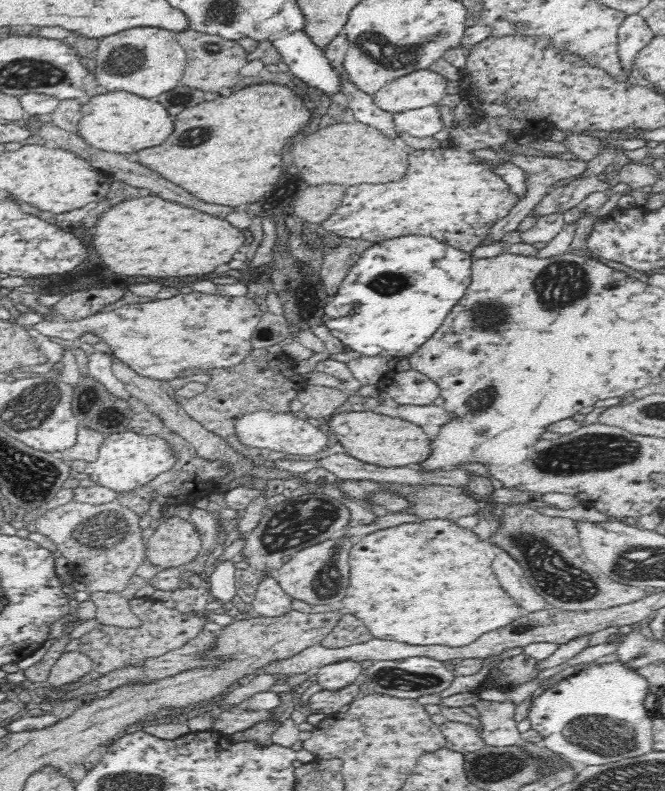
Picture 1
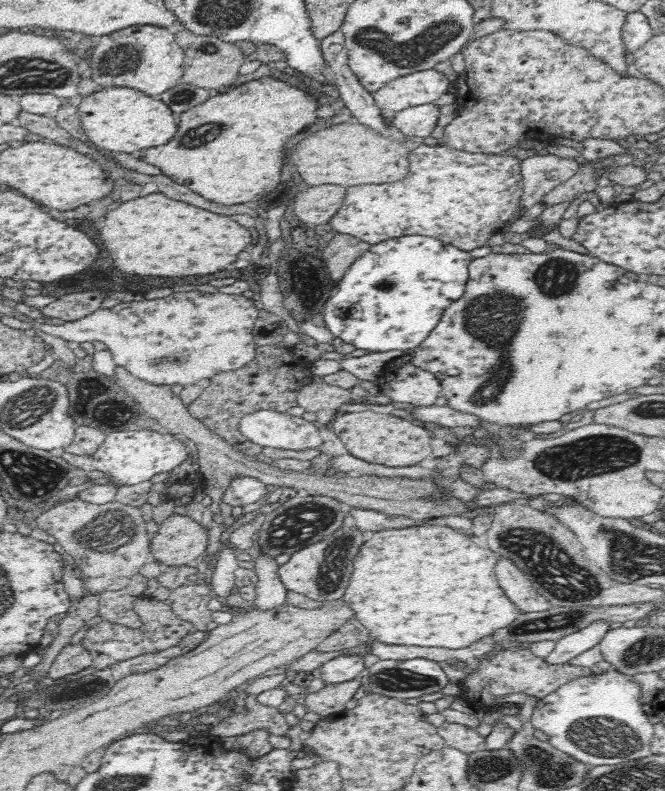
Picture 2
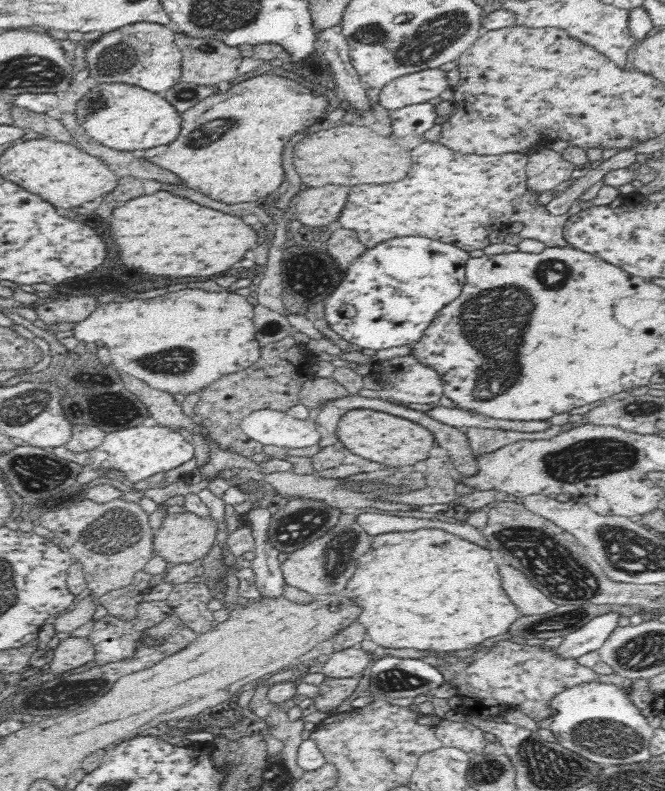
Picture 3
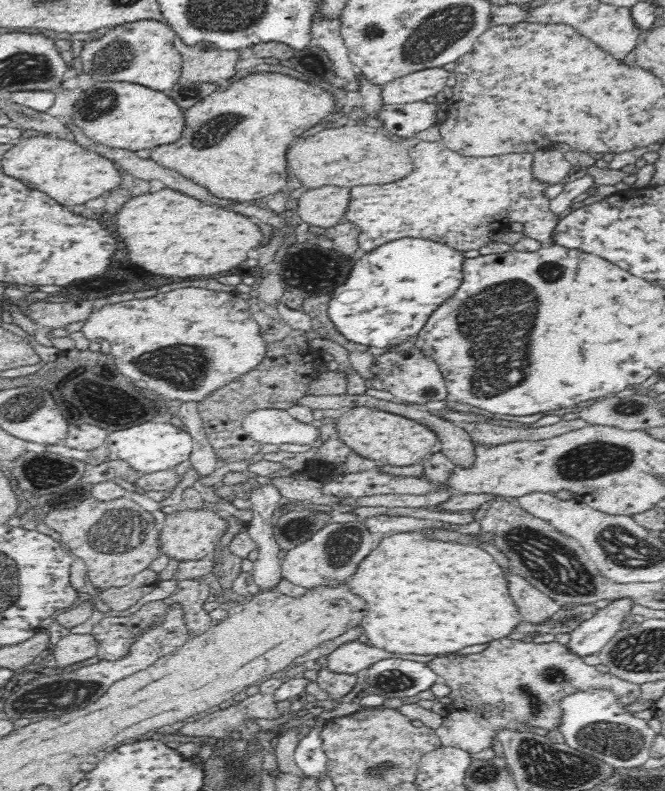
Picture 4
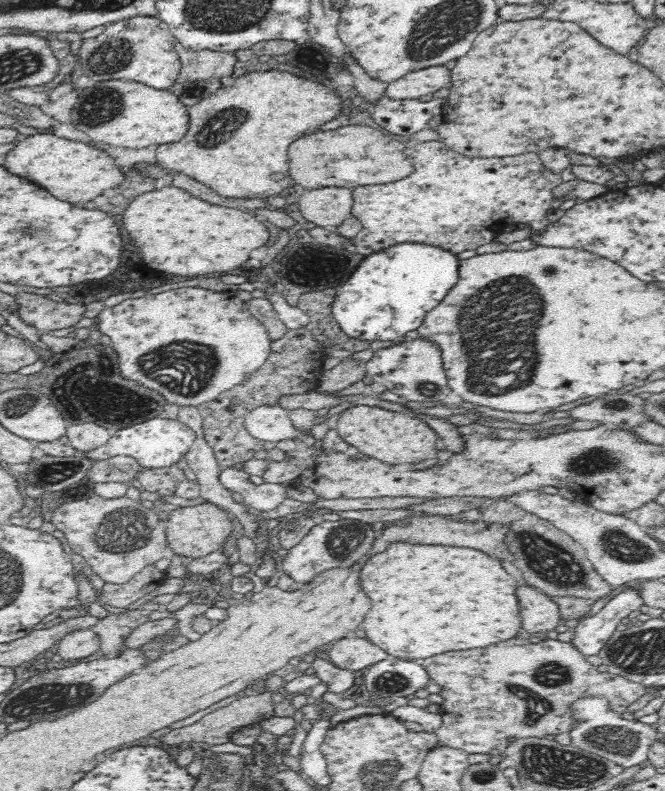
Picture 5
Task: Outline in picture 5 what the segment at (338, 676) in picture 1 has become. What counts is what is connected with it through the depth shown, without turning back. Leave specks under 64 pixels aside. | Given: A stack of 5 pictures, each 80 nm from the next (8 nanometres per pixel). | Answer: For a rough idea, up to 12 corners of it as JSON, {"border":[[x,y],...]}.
{"border":[[364,638],[334,641],[330,661],[365,671],[388,654]]}

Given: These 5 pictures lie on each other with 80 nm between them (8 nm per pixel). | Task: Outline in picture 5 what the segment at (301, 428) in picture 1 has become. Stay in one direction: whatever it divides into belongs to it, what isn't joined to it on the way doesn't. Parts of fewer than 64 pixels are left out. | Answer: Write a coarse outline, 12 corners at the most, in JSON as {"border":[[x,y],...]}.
{"border":[[281,405],[260,406],[243,420],[264,442],[312,436],[298,430]]}

